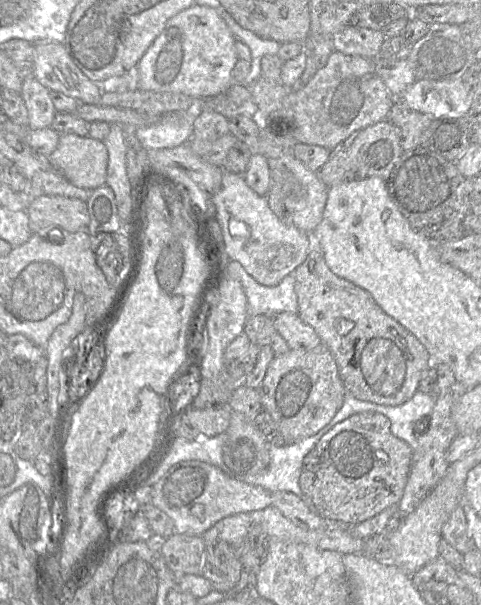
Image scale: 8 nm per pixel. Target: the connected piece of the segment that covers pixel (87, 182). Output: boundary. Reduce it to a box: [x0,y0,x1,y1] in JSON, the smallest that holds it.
[48,133,108,189]

